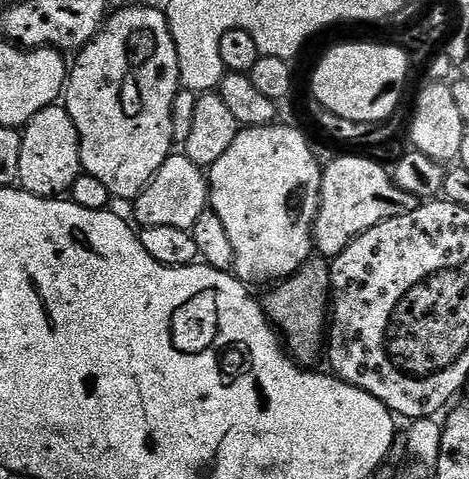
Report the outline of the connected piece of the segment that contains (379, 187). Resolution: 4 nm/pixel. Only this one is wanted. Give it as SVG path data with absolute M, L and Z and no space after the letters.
M341 155L324 164L321 173L321 204L317 221L313 224L315 251L321 257L336 257L347 245L367 229L387 221L391 217L403 217L419 206L419 200L411 193L403 193L393 179L390 168L364 159L361 155Z

